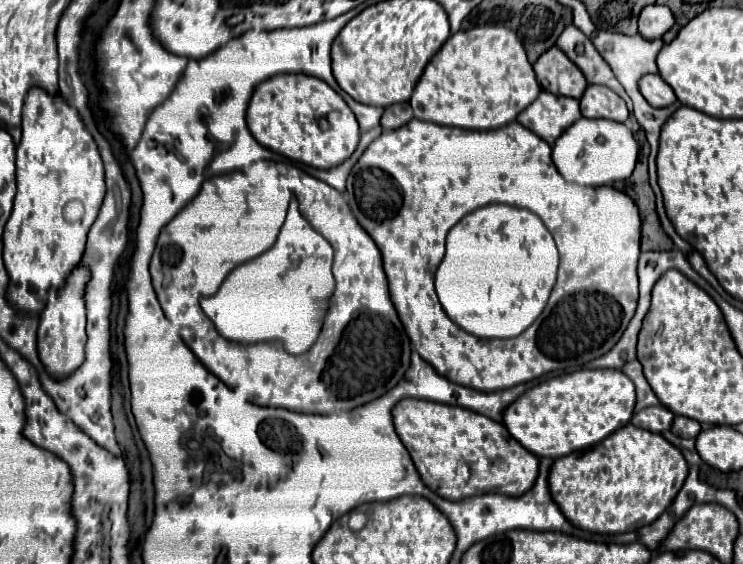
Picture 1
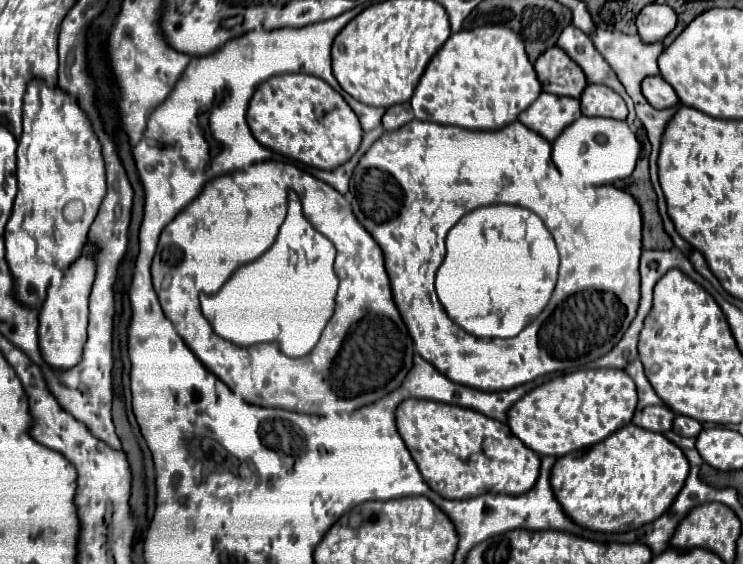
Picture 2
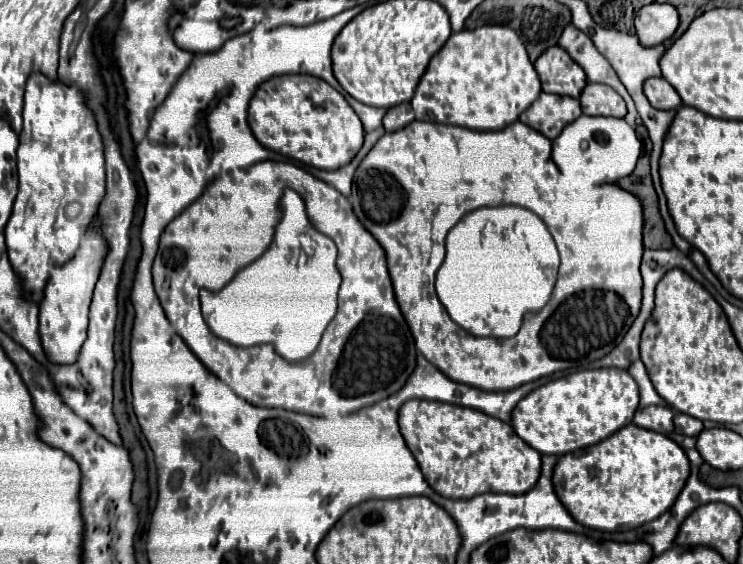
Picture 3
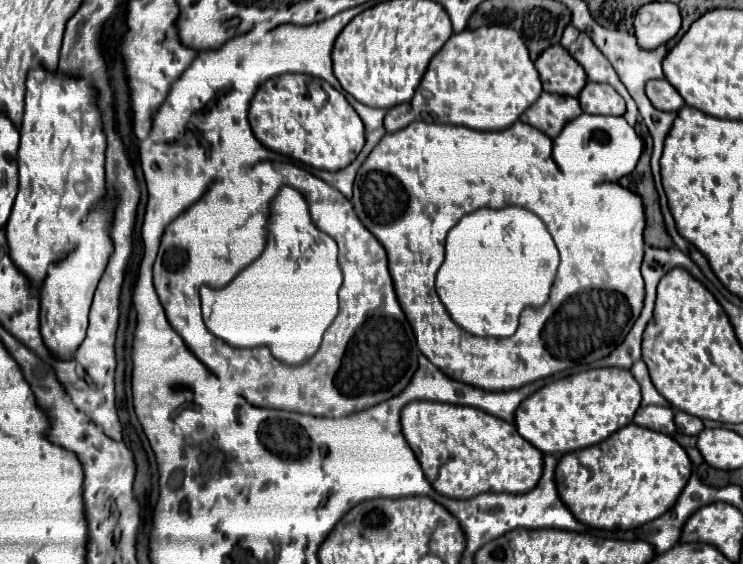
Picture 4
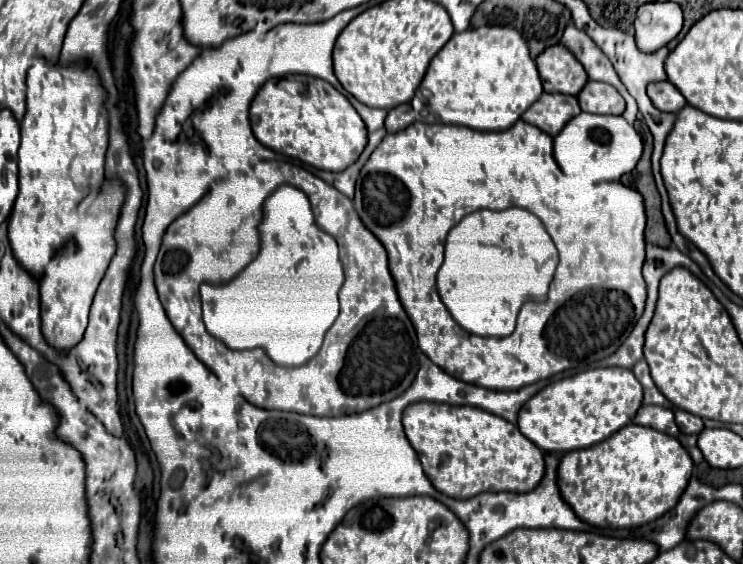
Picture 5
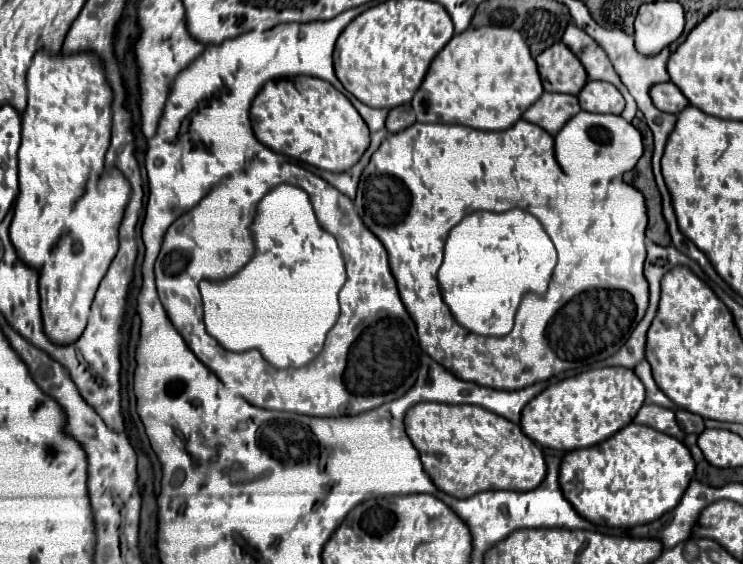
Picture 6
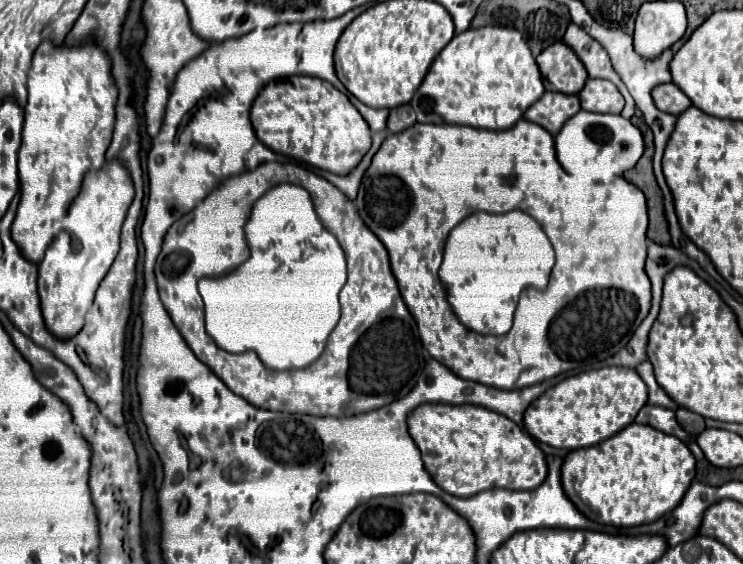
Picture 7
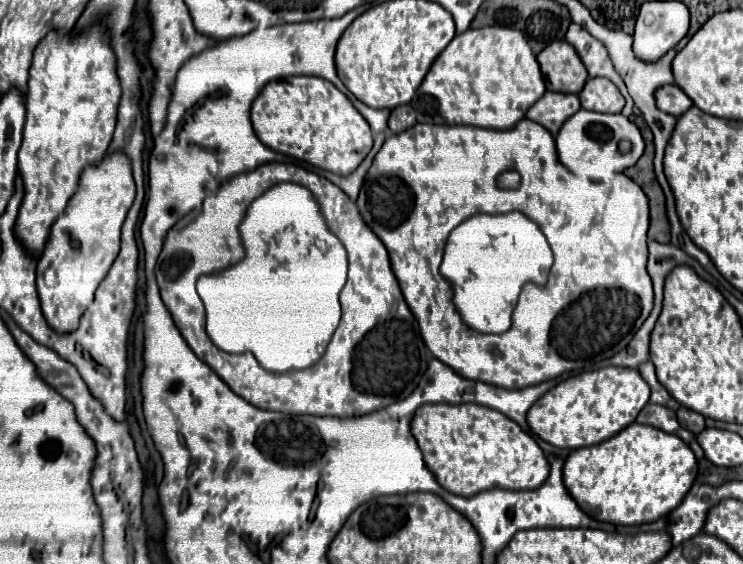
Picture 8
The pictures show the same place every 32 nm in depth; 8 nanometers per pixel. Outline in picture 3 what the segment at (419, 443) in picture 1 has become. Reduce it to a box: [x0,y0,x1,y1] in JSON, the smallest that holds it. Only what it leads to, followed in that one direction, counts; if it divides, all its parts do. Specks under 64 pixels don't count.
[398,400,540,498]

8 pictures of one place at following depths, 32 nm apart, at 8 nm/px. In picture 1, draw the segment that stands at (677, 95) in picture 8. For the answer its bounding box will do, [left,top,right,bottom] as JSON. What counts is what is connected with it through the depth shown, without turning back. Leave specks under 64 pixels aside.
[638,74,676,108]

